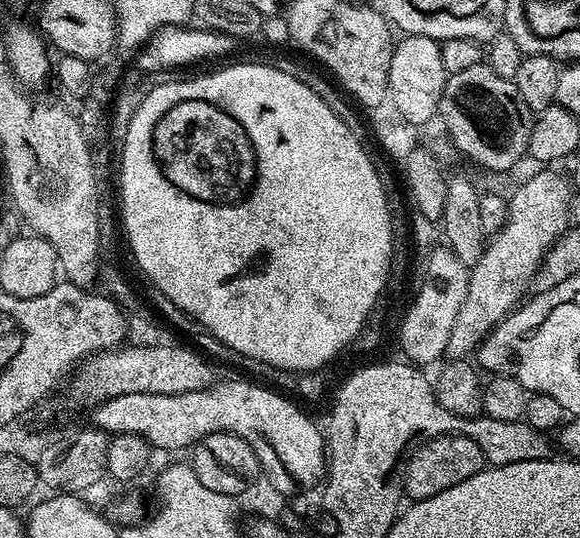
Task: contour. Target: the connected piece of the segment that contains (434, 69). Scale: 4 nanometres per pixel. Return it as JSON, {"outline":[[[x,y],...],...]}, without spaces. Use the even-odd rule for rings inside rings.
{"outline":[[[405,35],[396,40],[389,70],[389,93],[399,110],[418,129],[424,123],[434,122],[441,106],[441,94],[447,76],[443,69],[443,53],[438,40],[422,35]]]}

